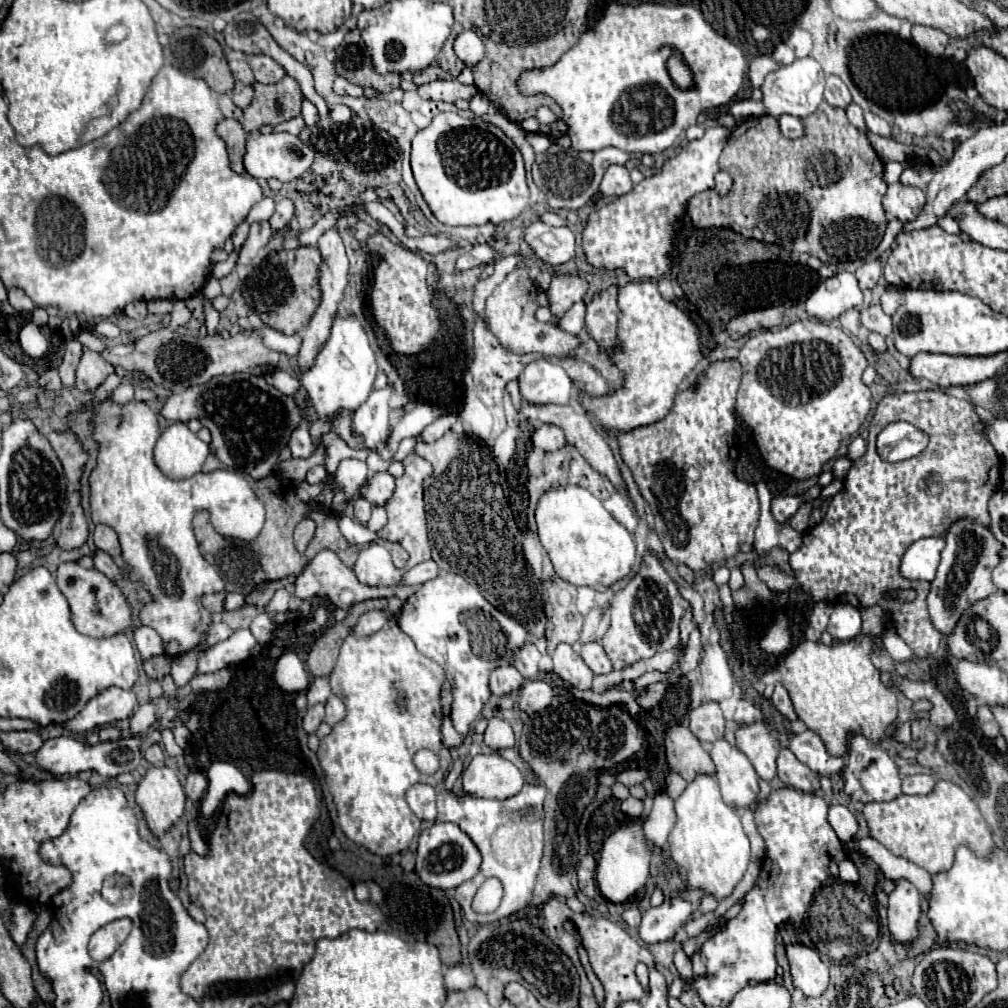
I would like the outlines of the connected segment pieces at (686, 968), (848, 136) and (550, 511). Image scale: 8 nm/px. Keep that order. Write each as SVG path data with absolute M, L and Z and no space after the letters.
M678 948L676 954L674 954L674 966L680 974L680 978L684 980L684 986L688 988L688 984L694 980L694 974L692 974L692 960L690 956L684 952L684 948Z
M822 102L820 110L804 120L804 136L796 140L780 136L776 118L772 116L748 118L746 122L738 124L730 134L726 148L722 150L720 168L732 174L734 190L732 194L720 198L720 202L698 202L698 196L688 200L688 214L698 228L732 228L746 238L778 244L786 252L808 252L820 258L824 264L866 258L884 236L884 164L866 136L850 124L846 112L842 108L830 106L828 102Z
M558 486L544 492L536 504L538 536L548 552L554 572L574 584L606 590L630 574L636 550L630 532L602 506L602 500L580 486Z

